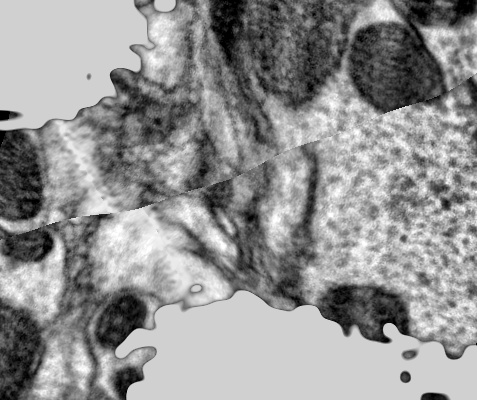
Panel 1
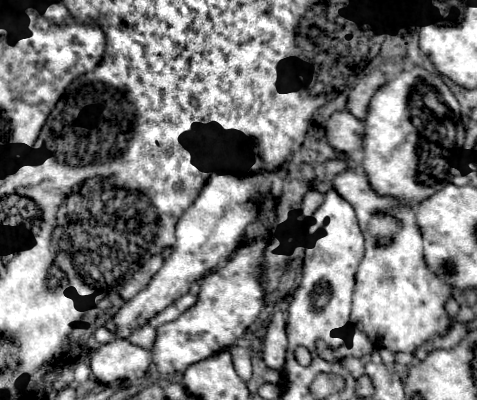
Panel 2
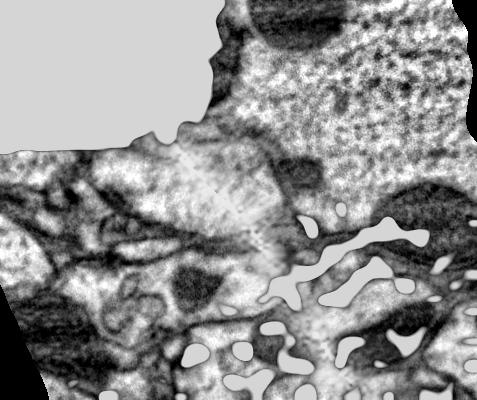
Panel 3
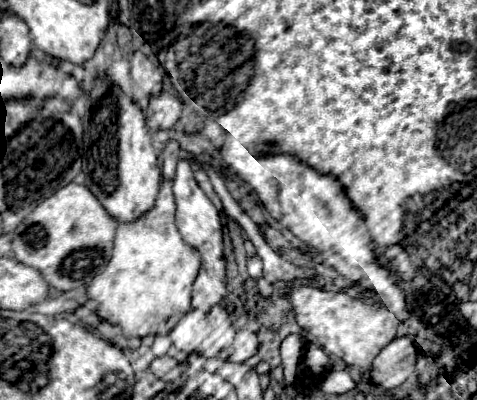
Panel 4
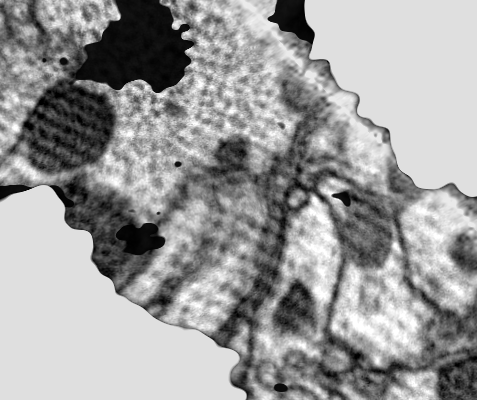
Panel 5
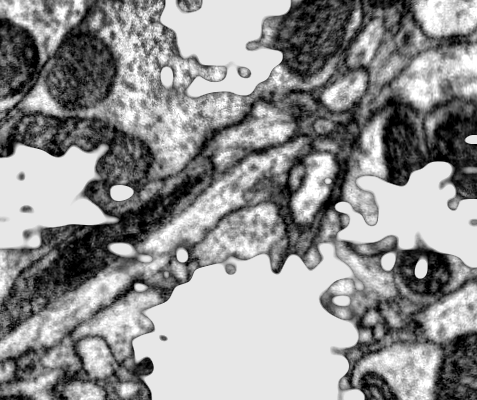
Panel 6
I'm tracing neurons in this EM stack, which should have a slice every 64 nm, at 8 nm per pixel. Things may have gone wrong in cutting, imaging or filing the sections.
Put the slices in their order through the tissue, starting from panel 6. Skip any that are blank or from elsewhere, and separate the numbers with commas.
6, 1, 4, 2, 5, 3

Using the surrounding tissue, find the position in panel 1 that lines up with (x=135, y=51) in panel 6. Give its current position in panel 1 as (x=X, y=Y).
(x=420, y=131)

